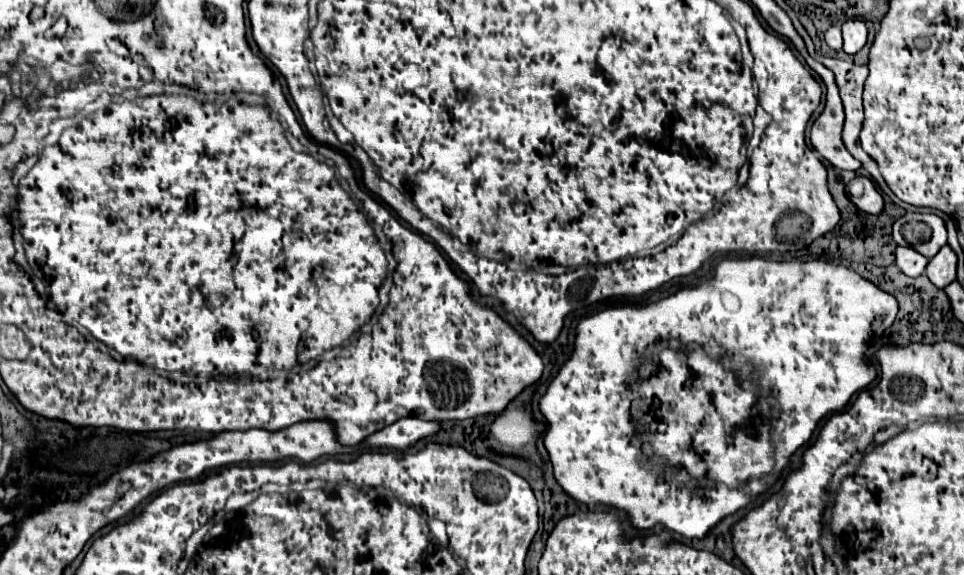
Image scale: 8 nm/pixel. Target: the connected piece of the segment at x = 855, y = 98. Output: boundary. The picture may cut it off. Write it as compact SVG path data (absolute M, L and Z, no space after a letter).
M816 56L818 62L822 62L826 68L830 68L836 76L836 84L840 88L840 96L844 102L844 112L846 112L846 120L844 120L844 130L842 130L842 142L846 146L846 150L862 162L862 168L870 174L870 178L880 186L880 190L888 196L888 188L884 178L880 176L876 162L862 150L860 142L858 142L858 134L862 128L862 86L868 78L868 66L856 66L854 62L844 62L844 60L836 60L836 58L824 58L824 56Z

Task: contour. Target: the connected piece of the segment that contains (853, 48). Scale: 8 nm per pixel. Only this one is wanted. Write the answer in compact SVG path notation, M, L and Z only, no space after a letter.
M848 20L842 24L842 38L844 46L842 50L846 54L856 54L864 44L866 44L866 24L862 20Z

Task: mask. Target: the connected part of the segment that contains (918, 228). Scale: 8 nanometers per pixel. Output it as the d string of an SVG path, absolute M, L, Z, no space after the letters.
M906 212L892 224L892 238L898 246L910 246L926 258L932 258L946 246L946 226L936 214Z

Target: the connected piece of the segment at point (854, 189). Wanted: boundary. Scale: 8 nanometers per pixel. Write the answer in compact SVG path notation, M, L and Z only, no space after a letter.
M856 176L848 186L846 194L854 202L854 206L866 214L880 214L884 208L884 200L876 190L874 182L866 176Z

